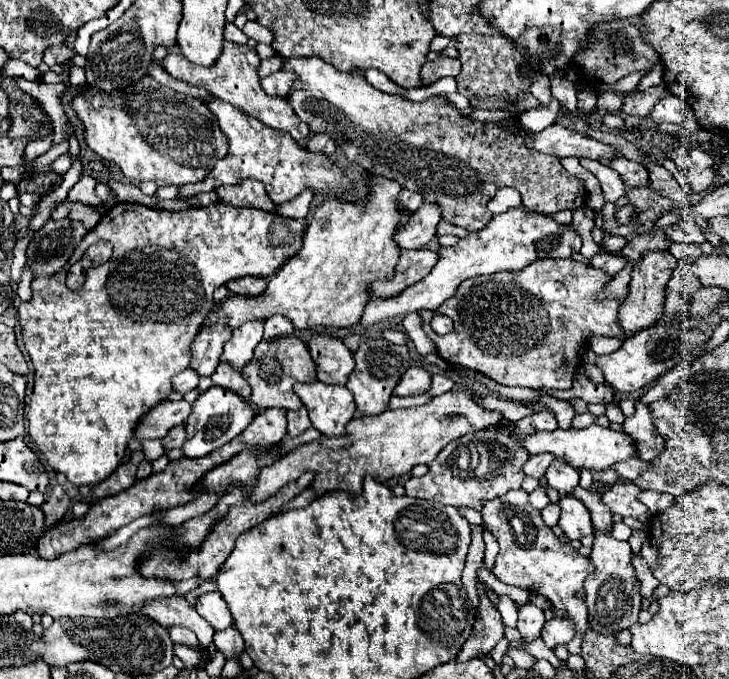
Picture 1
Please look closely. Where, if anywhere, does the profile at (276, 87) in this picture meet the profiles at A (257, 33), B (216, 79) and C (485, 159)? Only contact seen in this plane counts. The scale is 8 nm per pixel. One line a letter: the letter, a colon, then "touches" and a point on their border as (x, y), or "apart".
A: apart
B: touches (267, 93)
C: touches (295, 81)

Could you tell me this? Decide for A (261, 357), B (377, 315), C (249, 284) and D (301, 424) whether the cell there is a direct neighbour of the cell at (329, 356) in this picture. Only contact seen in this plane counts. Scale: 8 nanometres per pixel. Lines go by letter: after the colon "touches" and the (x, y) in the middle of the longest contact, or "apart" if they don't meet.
A: touches (313, 362)
B: apart
C: apart
D: apart

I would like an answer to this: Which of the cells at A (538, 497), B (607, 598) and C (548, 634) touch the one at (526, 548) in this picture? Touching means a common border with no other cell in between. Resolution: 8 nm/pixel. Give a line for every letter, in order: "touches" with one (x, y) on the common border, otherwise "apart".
A: touches (532, 504)
B: touches (584, 591)
C: touches (573, 623)

